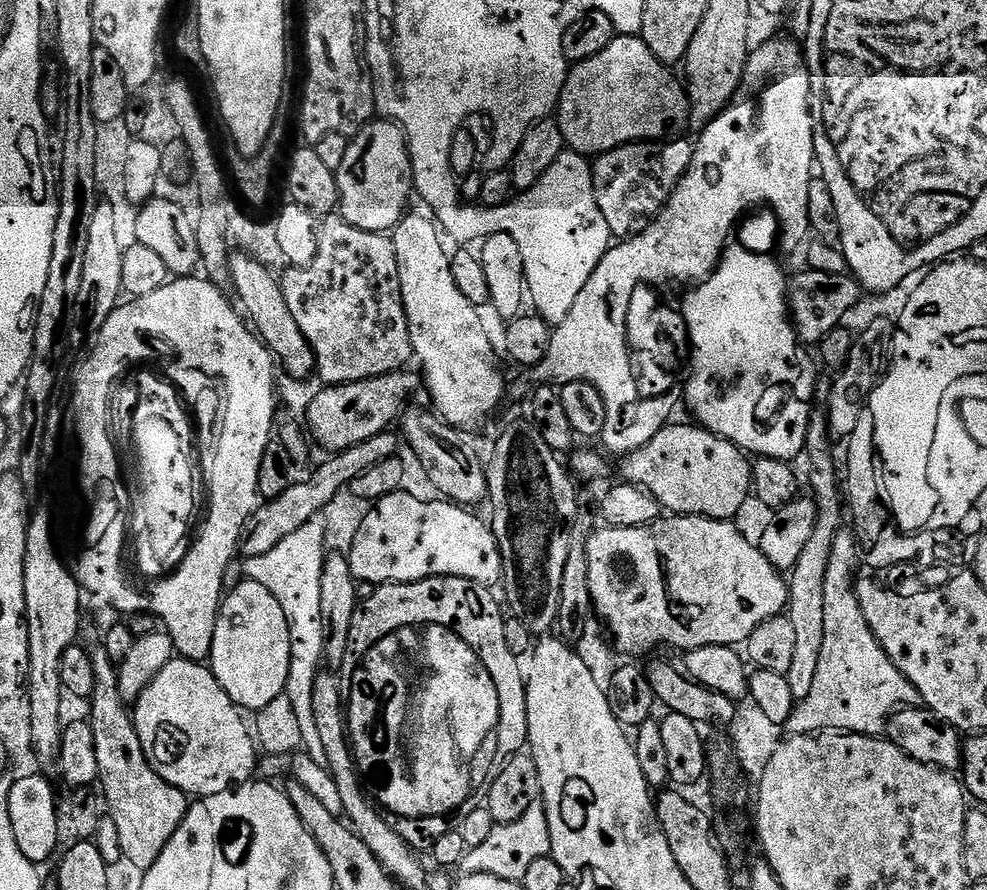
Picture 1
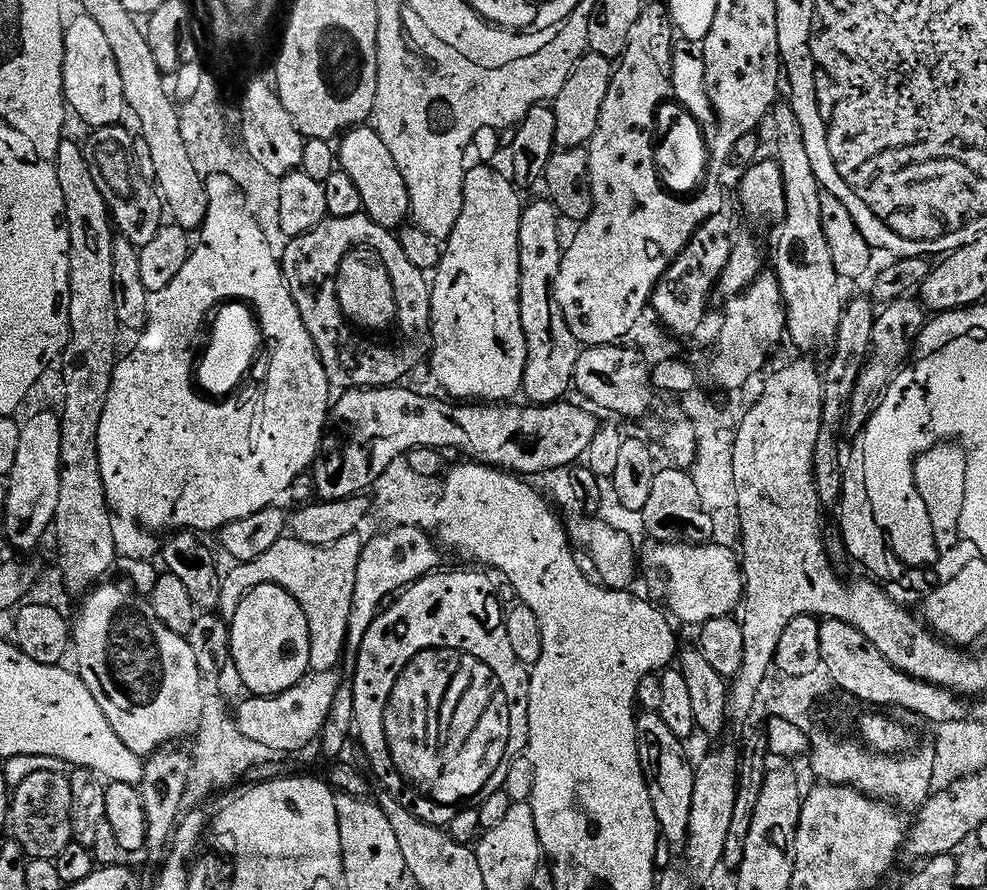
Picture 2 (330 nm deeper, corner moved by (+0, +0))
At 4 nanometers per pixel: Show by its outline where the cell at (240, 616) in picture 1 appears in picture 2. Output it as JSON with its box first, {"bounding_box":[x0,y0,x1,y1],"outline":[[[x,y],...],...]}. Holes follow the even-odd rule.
{"bounding_box":[231,584,310,696],"outline":[[[263,584],[251,588],[242,598],[231,627],[231,660],[238,666],[245,689],[253,696],[277,696],[290,686],[294,686],[303,676],[308,675],[310,669],[310,626],[306,622],[306,614],[302,606],[282,586],[277,584]]]}

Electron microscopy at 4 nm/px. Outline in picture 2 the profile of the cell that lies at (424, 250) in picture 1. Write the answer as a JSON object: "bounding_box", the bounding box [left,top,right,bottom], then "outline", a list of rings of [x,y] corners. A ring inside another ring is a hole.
{"bounding_box":[338,127,412,230],"outline":[[[375,127],[349,128],[339,137],[338,168],[339,171],[350,174],[350,182],[354,182],[358,194],[362,194],[364,212],[373,222],[381,224],[383,228],[396,230],[409,219],[412,207],[402,170],[398,170],[394,163],[394,154],[386,150],[386,142],[382,142]]]}

